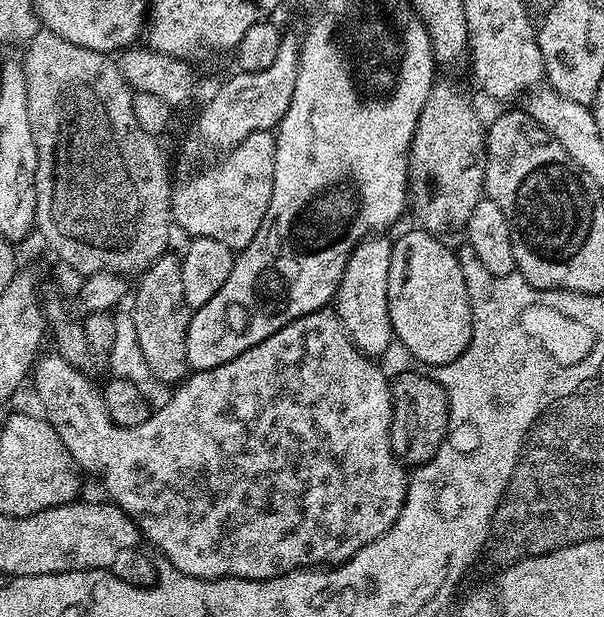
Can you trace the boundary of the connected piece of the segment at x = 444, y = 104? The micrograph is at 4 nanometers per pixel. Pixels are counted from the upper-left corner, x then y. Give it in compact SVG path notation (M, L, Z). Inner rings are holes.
M442 80L433 83L426 106L422 106L422 114L418 114L412 149L408 152L408 167L415 175L417 172L432 183L432 197L416 204L419 227L444 238L447 232L467 229L474 206L478 206L485 195L484 171L488 155L484 149L486 124L480 121L471 98L458 85Z

